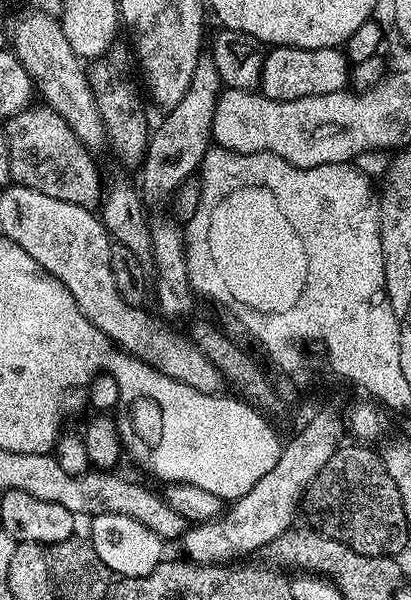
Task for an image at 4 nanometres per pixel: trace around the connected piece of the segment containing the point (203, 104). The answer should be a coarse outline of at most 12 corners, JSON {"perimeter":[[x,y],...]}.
{"perimeter":[[200,56],[143,154],[144,206],[172,204],[212,144],[221,92]]}

